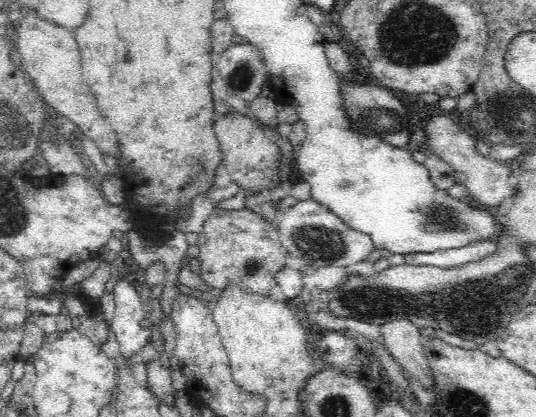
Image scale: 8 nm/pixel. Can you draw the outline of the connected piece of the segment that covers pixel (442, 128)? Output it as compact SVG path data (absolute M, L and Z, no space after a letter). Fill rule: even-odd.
M451 115L433 116L427 120L424 133L427 148L455 169L455 184L465 185L469 191L468 196L478 201L479 206L498 206L506 197L516 193L515 175L509 165L479 153L475 148L477 142L475 134L458 126L458 119L451 119Z

